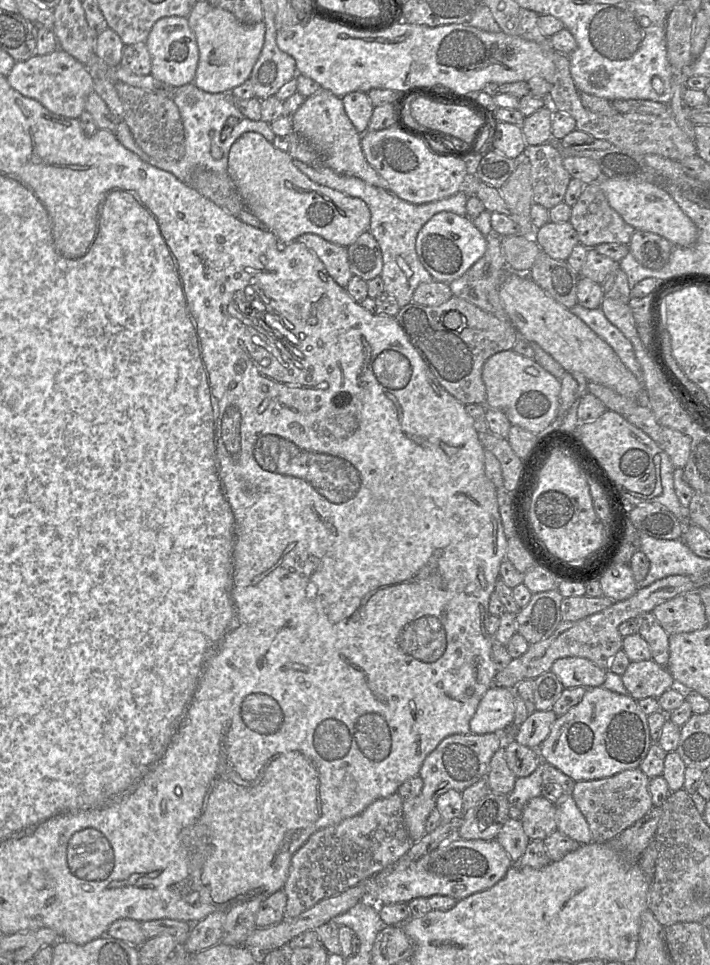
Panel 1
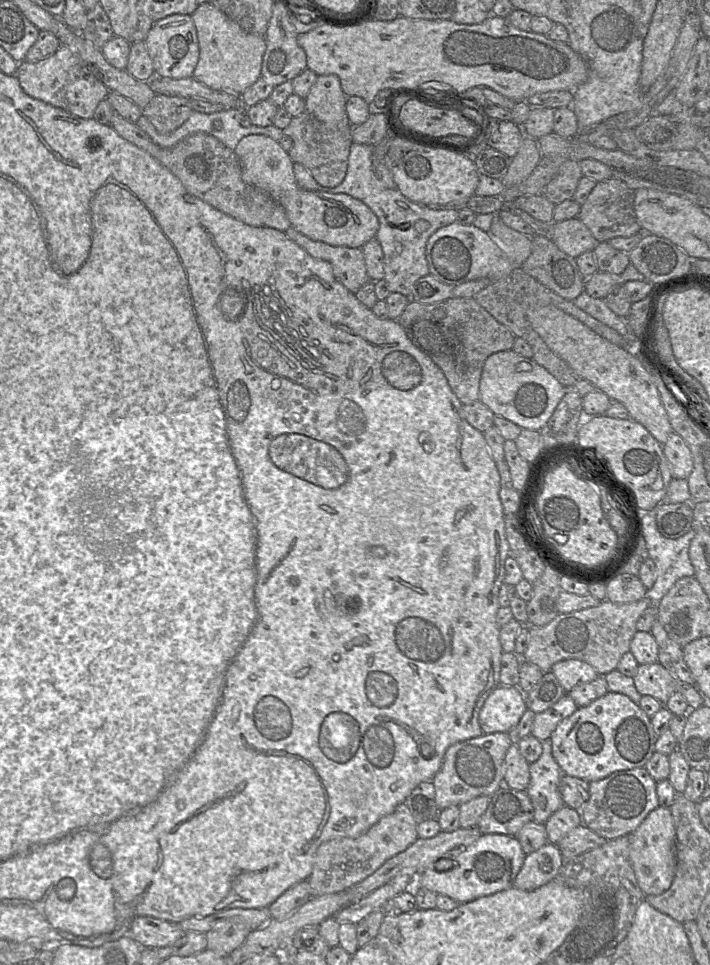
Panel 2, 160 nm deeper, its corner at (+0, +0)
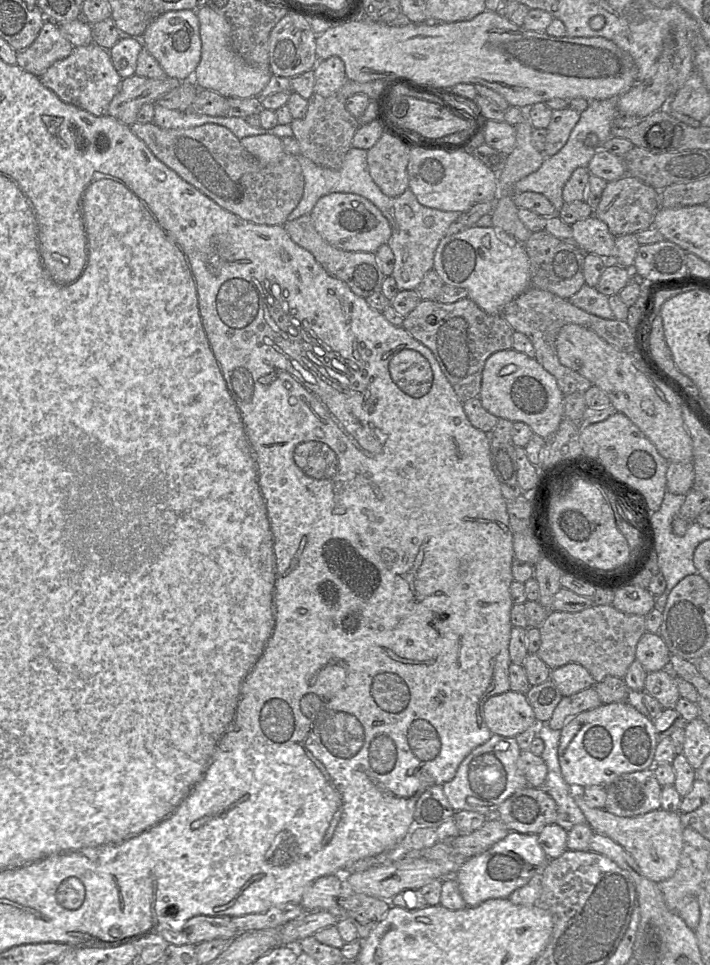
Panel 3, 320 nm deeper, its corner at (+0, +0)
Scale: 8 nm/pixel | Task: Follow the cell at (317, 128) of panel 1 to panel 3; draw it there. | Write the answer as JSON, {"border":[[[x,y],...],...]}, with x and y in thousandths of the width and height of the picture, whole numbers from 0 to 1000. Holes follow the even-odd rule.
{"border":[[[476,58],[449,62],[441,73],[444,79],[442,96],[455,101],[469,98],[490,83],[486,66]]]}

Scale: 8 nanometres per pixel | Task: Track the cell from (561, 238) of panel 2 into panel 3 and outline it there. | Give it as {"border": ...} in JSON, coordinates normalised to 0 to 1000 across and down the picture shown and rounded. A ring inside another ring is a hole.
{"border":[[[837,223],[804,233],[807,246],[823,262],[832,262],[854,268],[854,277],[868,275],[865,255],[868,246],[855,233]]]}

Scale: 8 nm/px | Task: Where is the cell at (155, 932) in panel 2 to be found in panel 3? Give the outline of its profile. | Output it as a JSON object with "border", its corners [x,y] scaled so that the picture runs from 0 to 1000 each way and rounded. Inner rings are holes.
{"border":[[[273,949],[255,959],[239,959],[224,965],[224,974],[232,978],[245,979],[277,979],[287,975],[294,975],[306,972],[327,974],[338,966],[327,956],[327,950],[306,950],[306,949]]]}

